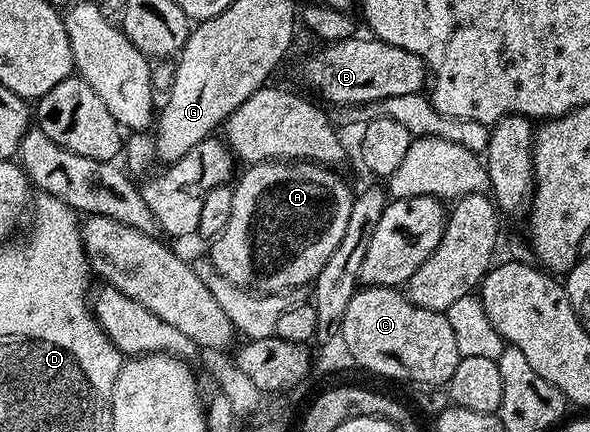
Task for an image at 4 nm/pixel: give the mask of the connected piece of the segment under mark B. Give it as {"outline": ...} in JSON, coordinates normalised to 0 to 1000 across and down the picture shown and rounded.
{"outline":[[[598,81],[578,95],[558,95],[515,141],[515,188],[537,206],[563,243],[581,248],[636,245],[675,220],[719,215],[727,185],[714,132],[681,109],[656,104],[629,81]]]}

